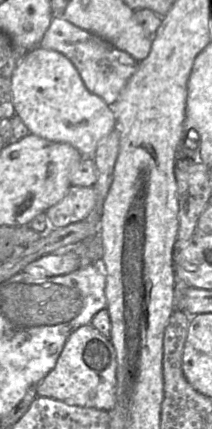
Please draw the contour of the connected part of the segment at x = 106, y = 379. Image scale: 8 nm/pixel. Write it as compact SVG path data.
M91 324L76 329L67 339L54 368L37 385L37 396L67 405L111 411L116 403L117 360L111 341Z

